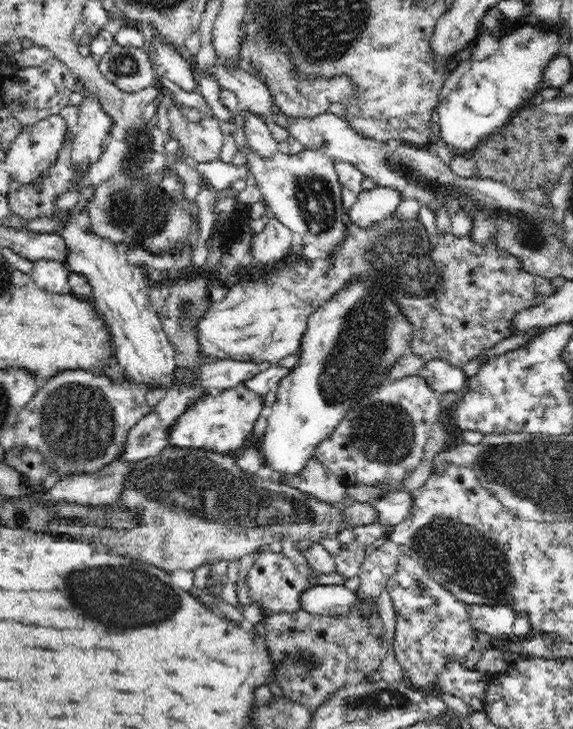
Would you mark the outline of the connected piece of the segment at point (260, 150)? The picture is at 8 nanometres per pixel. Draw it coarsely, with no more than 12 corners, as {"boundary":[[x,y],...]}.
{"boundary":[[258,113],[243,115],[245,144],[260,157],[278,150],[268,124]]}

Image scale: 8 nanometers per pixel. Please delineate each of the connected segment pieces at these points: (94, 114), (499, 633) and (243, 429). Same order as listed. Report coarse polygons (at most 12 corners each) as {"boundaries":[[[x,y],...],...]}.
{"boundaries":[[[85,95],[71,142],[73,190],[102,156],[112,117]],[[467,604],[476,631],[511,637],[512,605]],[[211,391],[186,408],[171,445],[227,454],[250,442],[258,392]]]}

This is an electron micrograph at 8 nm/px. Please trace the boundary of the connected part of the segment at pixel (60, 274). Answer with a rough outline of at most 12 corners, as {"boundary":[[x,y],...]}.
{"boundary":[[33,262],[30,277],[42,290],[60,295],[69,273],[63,263]]}

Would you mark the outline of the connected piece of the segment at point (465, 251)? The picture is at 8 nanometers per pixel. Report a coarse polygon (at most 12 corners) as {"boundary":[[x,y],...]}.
{"boundary":[[418,218],[348,221],[332,256],[211,301],[208,360],[276,364],[352,280],[386,288],[407,353],[463,367],[535,306],[516,255]]}

